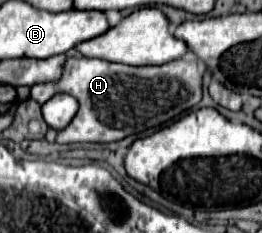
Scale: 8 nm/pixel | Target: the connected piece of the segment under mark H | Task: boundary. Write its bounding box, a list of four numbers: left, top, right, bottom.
[32,57,202,143]

